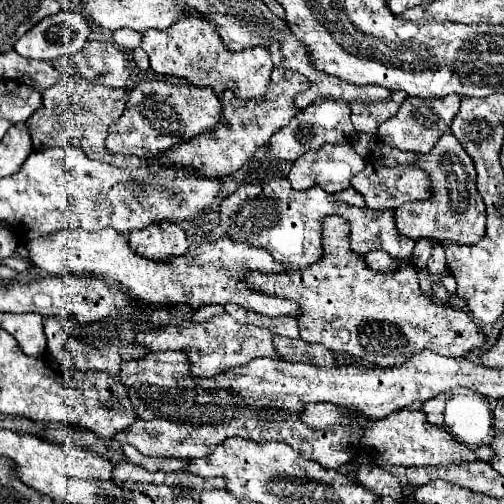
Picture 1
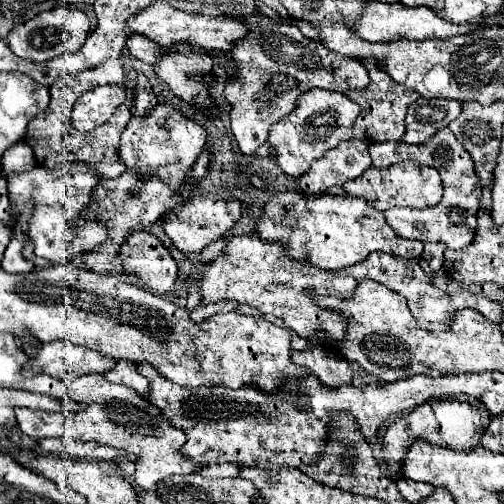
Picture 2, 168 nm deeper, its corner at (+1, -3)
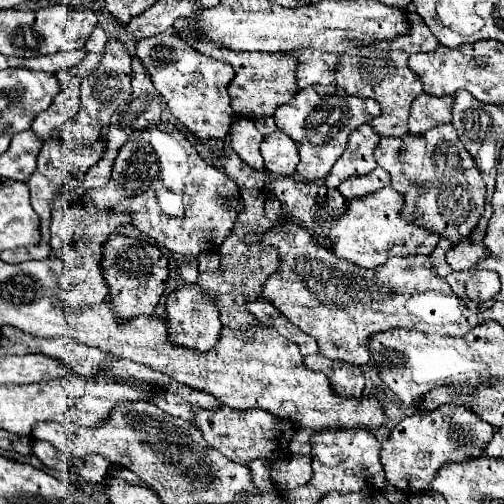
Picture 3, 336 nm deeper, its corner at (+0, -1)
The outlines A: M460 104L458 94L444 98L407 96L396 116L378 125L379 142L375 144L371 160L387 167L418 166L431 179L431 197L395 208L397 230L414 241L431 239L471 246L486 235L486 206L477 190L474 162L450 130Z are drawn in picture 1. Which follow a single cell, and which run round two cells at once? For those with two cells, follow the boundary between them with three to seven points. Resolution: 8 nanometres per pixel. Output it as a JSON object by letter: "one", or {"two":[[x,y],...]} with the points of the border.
{"A":{"two":[[449,130],[425,153],[406,151],[379,142]]}}

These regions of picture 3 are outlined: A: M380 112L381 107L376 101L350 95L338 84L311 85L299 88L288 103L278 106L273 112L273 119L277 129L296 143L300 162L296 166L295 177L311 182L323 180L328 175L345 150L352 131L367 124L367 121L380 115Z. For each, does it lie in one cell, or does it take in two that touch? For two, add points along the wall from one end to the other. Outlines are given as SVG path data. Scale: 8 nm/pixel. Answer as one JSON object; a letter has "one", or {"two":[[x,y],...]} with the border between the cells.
{"A":"one"}

